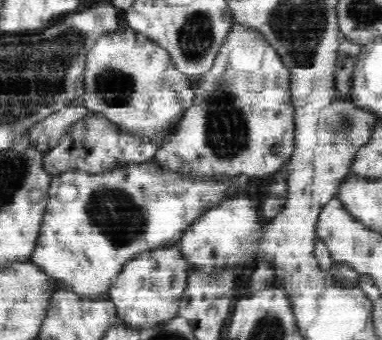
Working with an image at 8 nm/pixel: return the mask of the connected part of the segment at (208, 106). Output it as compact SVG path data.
M233 18L211 69L194 82L197 85L194 84L193 107L185 113L175 131L162 140L153 158L169 169L193 175L224 172L258 177L276 176L288 164L294 152L294 105L289 68L265 34Z

